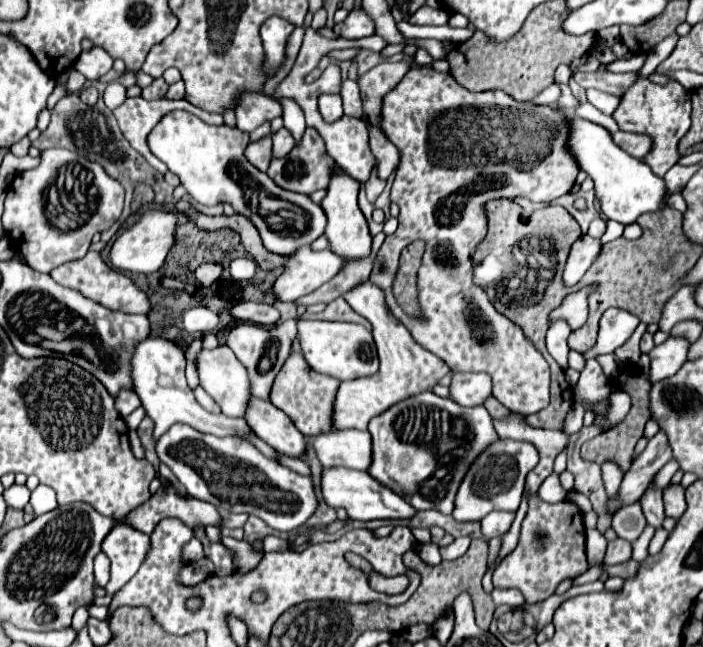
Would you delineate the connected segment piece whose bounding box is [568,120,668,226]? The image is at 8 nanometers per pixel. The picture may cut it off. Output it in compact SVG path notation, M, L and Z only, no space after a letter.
M570 120L570 126L572 134L568 146L580 168L594 180L596 198L610 220L618 220L626 226L636 222L640 214L658 212L668 206L668 188L664 178L656 176L642 160L628 156L618 144L614 144L612 134L604 126L588 120Z

